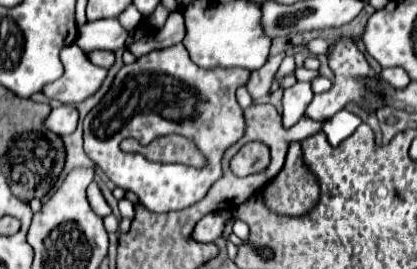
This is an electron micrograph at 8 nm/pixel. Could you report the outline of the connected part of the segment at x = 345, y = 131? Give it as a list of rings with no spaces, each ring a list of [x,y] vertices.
[[[347,109],[335,113],[333,119],[325,125],[325,133],[327,133],[327,139],[333,147],[337,147],[343,139],[347,139],[349,135],[353,135],[353,131],[361,125],[361,119],[353,113],[349,113]]]

